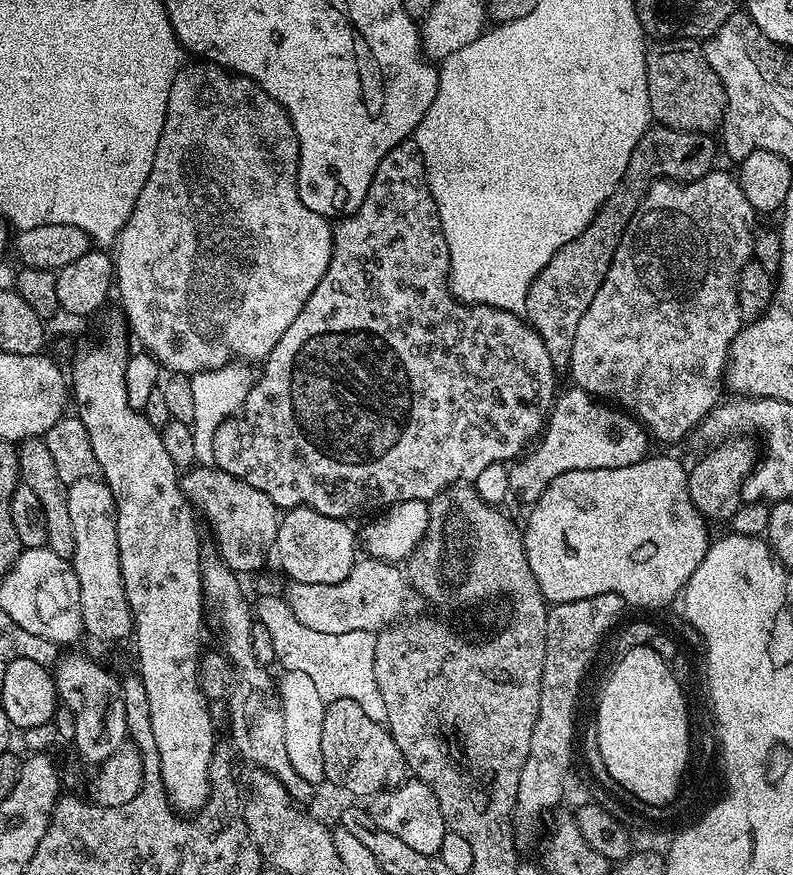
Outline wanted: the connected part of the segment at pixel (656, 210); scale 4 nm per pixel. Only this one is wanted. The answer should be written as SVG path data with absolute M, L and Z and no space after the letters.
M713 170L706 173L702 178L697 180L689 180L687 182L677 182L674 180L655 180L648 188L647 194L644 196L644 200L638 206L638 210L634 214L634 218L630 222L630 226L626 226L626 230L622 234L622 242L618 246L618 250L614 254L612 259L612 265L610 270L606 270L606 278L602 282L602 286L598 286L598 294L594 294L594 298L590 302L590 306L586 306L586 314L582 314L582 322L578 322L578 331L574 334L574 346L572 347L572 354L568 360L567 365L572 368L572 380L571 383L577 388L586 390L592 396L595 396L597 400L601 402L607 402L633 416L648 429L649 433L653 437L656 436L664 444L676 444L692 427L699 425L703 421L704 417L721 403L722 395L720 396L720 388L722 392L722 381L725 371L728 366L728 351L730 346L734 342L734 338L740 333L742 327L742 321L740 318L740 307L738 306L738 278L742 274L742 270L753 259L752 252L752 239L754 237L754 225L752 223L758 220L758 213L750 206L750 202L746 202L746 194L742 194L742 186L739 179L735 175L732 176L728 172L719 172L719 170Z

